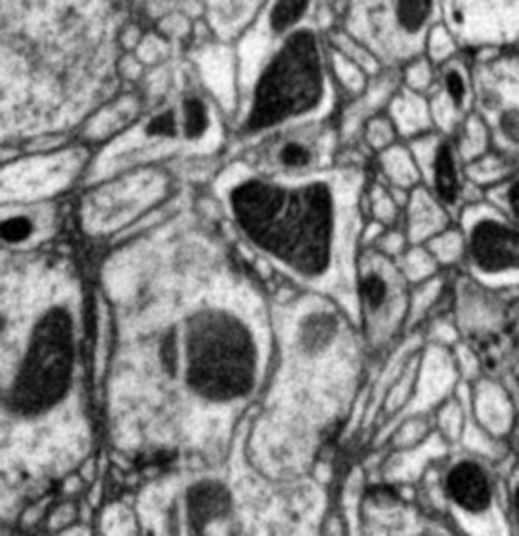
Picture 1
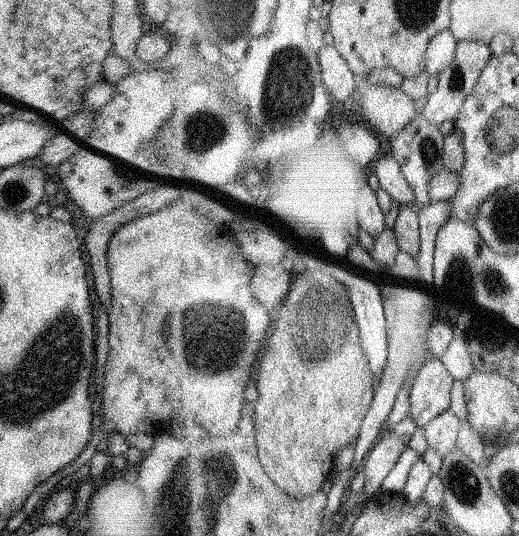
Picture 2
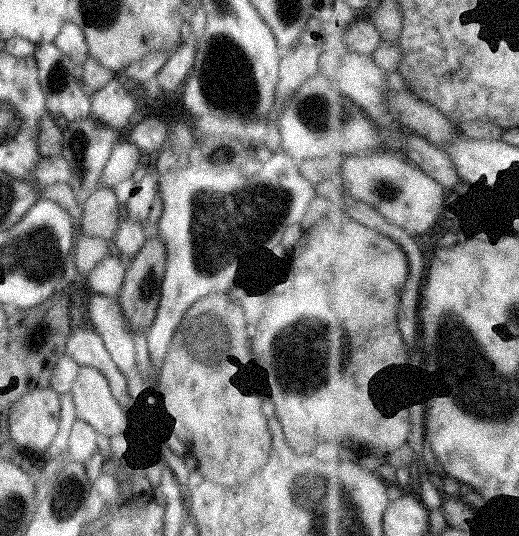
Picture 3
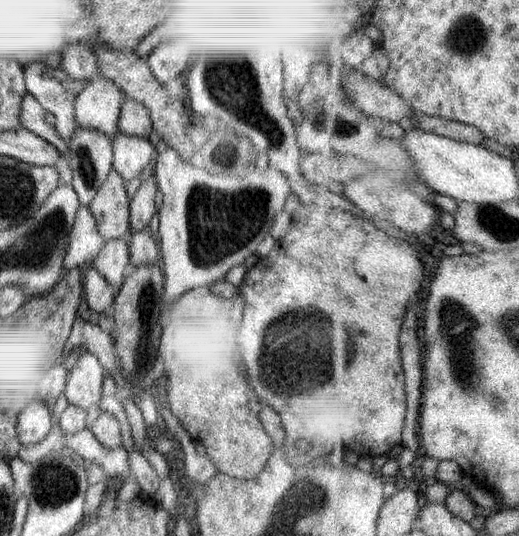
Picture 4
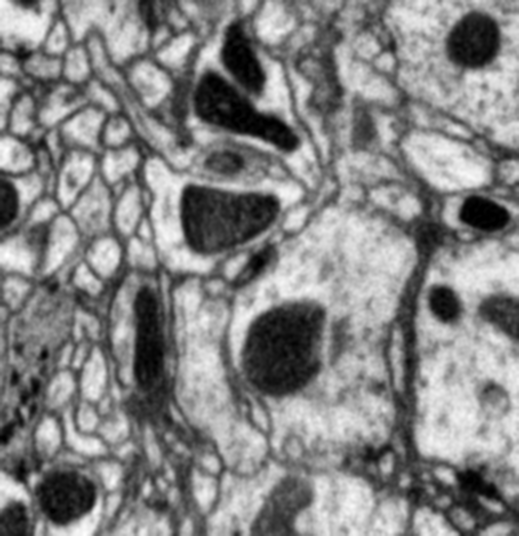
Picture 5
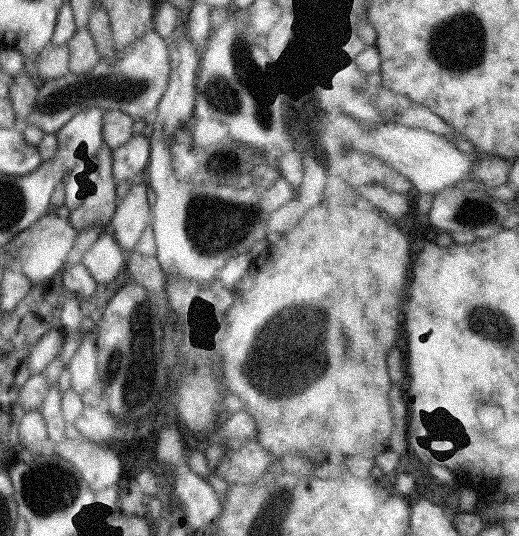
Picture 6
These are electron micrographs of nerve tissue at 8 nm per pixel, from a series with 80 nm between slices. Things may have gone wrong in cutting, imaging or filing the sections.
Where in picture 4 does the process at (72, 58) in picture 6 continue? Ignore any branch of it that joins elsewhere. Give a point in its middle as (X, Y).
(76, 63)

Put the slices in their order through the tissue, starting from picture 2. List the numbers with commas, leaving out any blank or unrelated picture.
2, 3, 1, 4, 5, 6

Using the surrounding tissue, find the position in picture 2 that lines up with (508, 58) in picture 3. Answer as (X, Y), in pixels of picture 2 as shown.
(3, 74)

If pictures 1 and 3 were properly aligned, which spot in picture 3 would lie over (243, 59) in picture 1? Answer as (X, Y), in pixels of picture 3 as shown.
(270, 59)

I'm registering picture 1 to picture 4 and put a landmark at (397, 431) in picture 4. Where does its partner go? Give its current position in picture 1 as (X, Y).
(122, 439)

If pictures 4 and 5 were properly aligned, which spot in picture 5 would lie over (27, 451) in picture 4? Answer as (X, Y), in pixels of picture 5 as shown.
(45, 464)

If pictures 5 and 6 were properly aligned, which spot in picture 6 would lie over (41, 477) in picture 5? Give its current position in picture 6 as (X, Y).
(29, 466)

